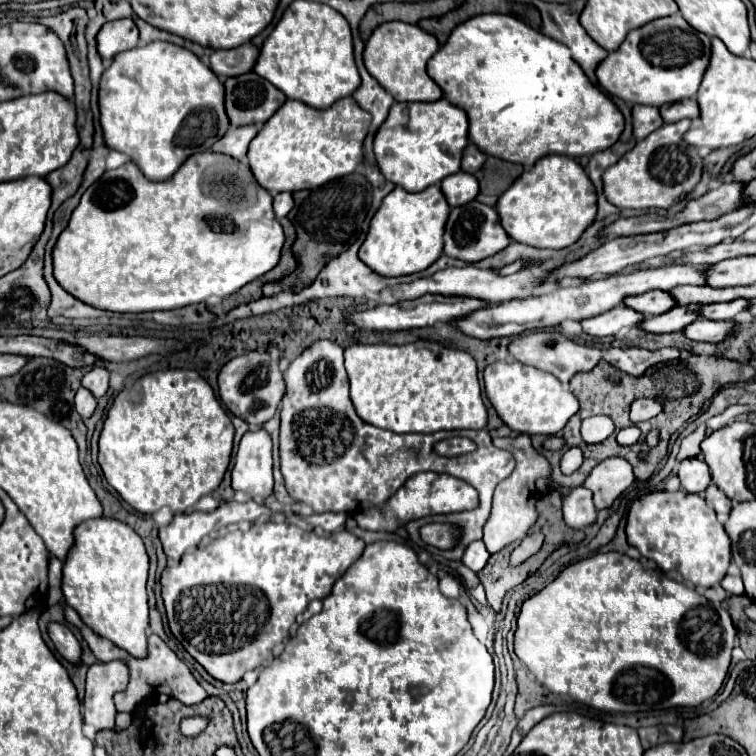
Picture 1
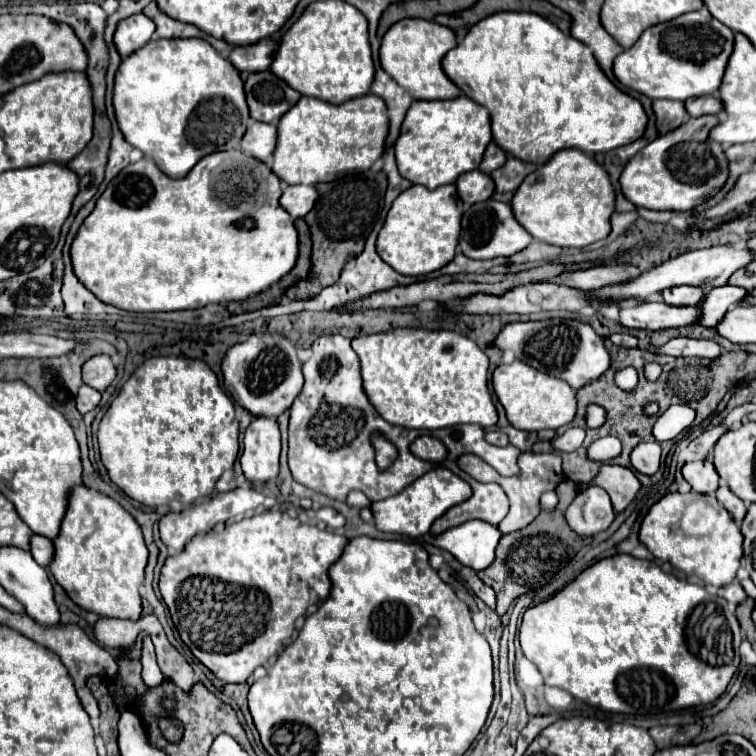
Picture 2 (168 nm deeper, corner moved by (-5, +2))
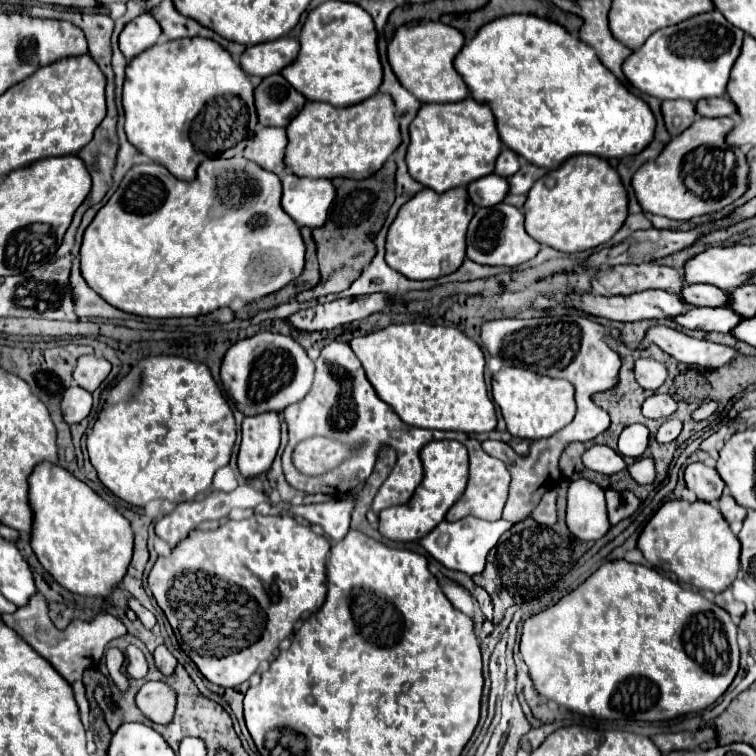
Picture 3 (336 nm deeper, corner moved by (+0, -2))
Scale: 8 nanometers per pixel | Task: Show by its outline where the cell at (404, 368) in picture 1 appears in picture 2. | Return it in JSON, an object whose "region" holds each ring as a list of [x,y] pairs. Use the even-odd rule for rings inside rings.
{"region":[[[396,328],[384,334],[354,338],[352,348],[360,358],[362,388],[374,410],[386,422],[408,430],[438,430],[456,424],[478,424],[482,428],[496,426],[498,414],[488,392],[488,356],[474,340],[448,330]]]}

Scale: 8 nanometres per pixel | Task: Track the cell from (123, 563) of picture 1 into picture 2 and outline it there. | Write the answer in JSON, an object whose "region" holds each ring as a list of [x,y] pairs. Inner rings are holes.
{"region":[[[86,486],[76,488],[70,494],[70,510],[66,510],[54,548],[52,576],[74,604],[104,618],[140,620],[140,588],[144,584],[148,548],[138,522],[116,500]]]}

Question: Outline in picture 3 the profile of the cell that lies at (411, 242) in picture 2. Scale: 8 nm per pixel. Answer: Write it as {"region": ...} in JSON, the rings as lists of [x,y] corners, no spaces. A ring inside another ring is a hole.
{"region":[[[431,188],[415,194],[407,204],[401,206],[395,222],[387,234],[389,266],[411,280],[431,280],[453,274],[465,260],[467,248],[467,226],[475,214],[475,206],[469,210],[467,188],[453,188],[437,194]]]}

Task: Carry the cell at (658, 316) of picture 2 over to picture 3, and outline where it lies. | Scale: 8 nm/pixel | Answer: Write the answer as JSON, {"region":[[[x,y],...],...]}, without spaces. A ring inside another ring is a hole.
{"region":[[[691,306],[685,316],[673,318],[673,320],[689,330],[697,328],[697,330],[705,330],[705,332],[727,334],[743,320],[743,316],[727,306],[725,308],[695,308],[695,306]]]}

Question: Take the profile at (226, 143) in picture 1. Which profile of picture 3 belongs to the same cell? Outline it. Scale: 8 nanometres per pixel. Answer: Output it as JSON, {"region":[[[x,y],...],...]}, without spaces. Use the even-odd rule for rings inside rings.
{"region":[[[259,128],[257,136],[249,140],[245,148],[245,158],[253,160],[255,164],[273,174],[283,174],[287,168],[285,148],[287,148],[285,128]]]}

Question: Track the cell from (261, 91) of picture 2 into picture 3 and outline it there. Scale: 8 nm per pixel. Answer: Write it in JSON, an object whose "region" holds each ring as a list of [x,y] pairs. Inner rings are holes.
{"region":[[[281,74],[267,76],[255,88],[255,104],[263,126],[287,128],[287,124],[303,110],[307,98],[297,92]]]}

